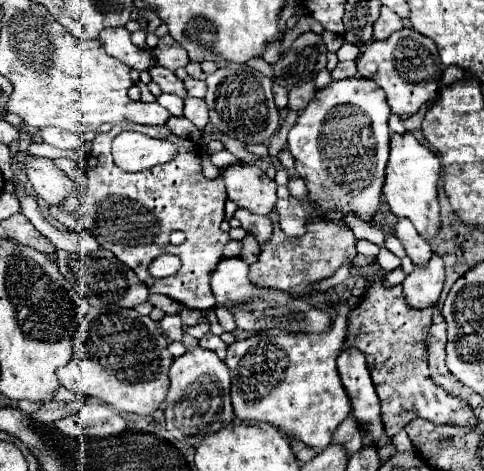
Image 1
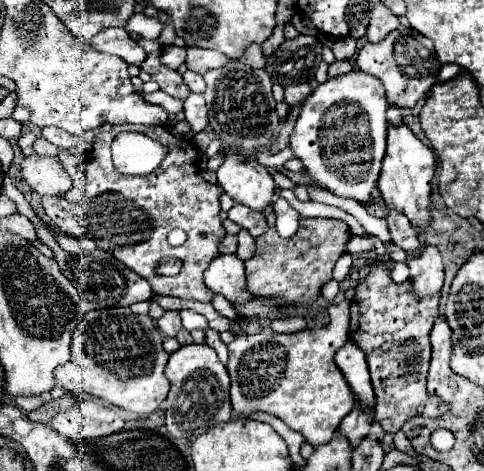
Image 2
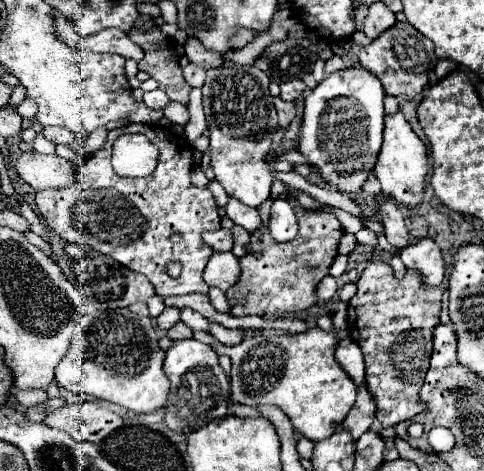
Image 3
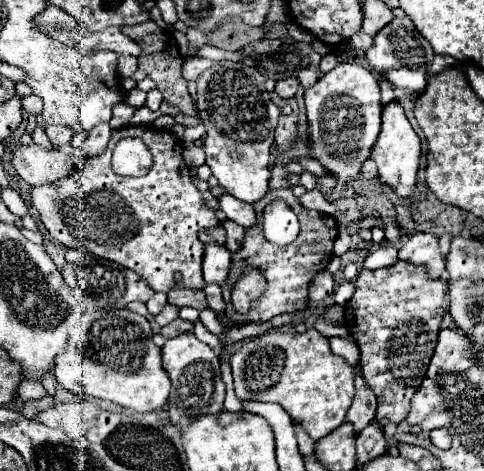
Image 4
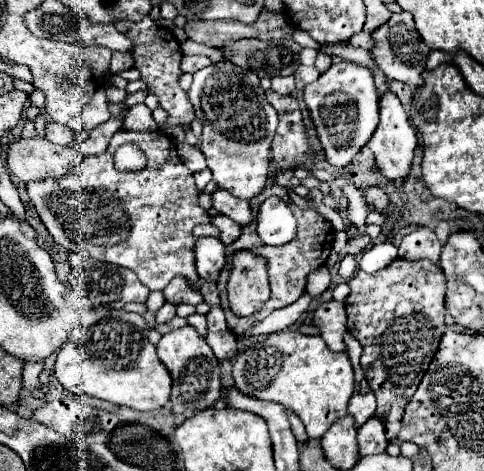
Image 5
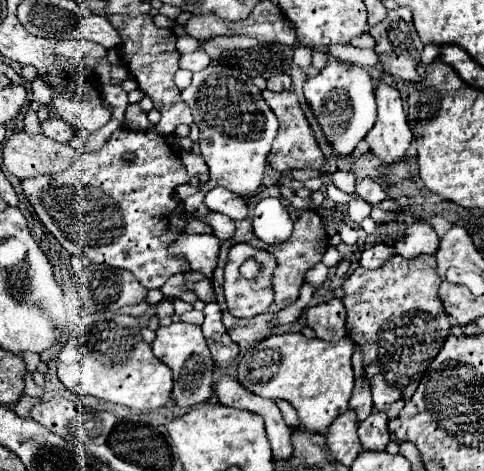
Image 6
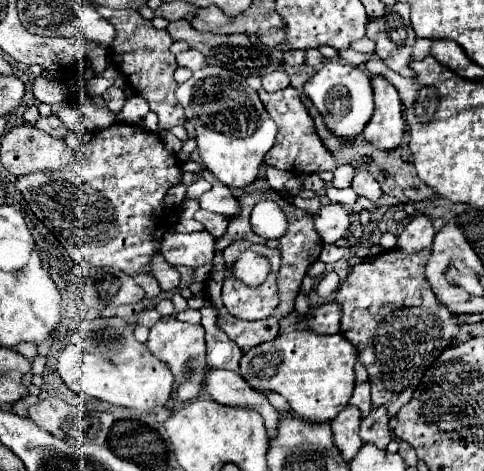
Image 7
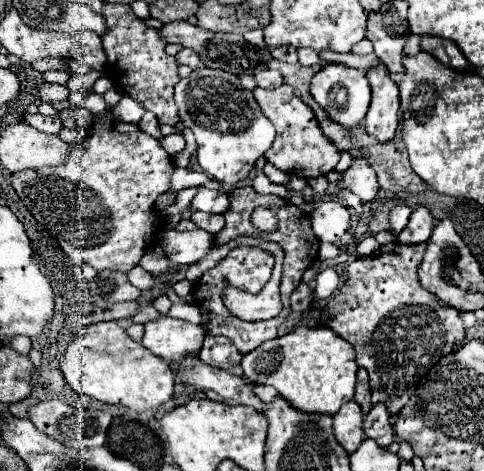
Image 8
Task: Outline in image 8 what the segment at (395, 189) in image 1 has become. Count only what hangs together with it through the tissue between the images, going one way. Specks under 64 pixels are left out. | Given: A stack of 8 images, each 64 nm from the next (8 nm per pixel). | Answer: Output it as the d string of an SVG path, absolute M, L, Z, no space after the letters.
M378 64L366 72L372 86L372 102L368 114L364 118L364 128L376 140L386 142L392 140L398 126L398 84L390 78L388 68Z

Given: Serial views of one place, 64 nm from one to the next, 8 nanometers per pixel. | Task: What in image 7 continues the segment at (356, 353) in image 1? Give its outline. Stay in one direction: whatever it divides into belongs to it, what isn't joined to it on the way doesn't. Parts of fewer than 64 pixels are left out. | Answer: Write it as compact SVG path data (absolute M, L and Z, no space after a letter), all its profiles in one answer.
M328 302L308 314L308 326L320 334L336 334L340 332L340 308L336 302Z

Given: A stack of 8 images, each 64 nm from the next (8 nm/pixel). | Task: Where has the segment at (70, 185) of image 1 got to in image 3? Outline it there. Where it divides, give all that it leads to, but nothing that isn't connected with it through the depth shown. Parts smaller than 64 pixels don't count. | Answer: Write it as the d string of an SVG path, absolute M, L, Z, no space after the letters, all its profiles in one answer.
M36 150L22 152L16 160L16 170L34 190L64 188L74 180L74 166L58 154L40 154Z

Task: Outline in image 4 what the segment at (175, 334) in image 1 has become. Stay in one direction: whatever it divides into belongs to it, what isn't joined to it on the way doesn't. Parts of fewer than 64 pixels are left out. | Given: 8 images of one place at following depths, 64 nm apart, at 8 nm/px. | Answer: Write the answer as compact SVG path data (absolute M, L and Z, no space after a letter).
M166 304L164 306L164 310L156 316L156 322L160 324L160 326L166 326L168 322L172 322L174 318L178 318L178 308L176 306L172 306L172 304Z

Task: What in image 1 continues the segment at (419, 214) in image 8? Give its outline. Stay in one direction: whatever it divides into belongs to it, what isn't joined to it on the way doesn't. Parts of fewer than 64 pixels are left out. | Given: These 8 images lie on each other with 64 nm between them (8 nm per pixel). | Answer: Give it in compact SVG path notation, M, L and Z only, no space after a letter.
M432 254L428 264L416 264L414 270L402 282L406 302L412 308L426 308L438 302L444 282L444 262L438 254Z

